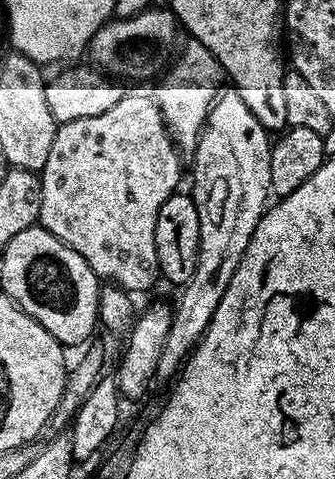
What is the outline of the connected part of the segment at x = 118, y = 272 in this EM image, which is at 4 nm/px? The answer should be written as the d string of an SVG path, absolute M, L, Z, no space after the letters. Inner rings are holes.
M131 93L120 101L115 101L111 106L103 107L99 115L86 117L85 119L73 119L64 121L56 128L53 147L49 147L49 159L45 159L45 167L41 170L41 211L39 212L38 224L42 225L57 239L61 239L70 249L77 251L89 267L104 282L118 285L119 288L127 290L132 295L143 293L155 285L155 280L160 280L161 274L157 263L157 247L155 246L155 228L157 227L157 211L161 211L161 203L169 199L171 194L180 188L179 185L179 156L180 150L167 132L167 125L159 110L159 104L155 102L154 96L142 97L139 93Z

